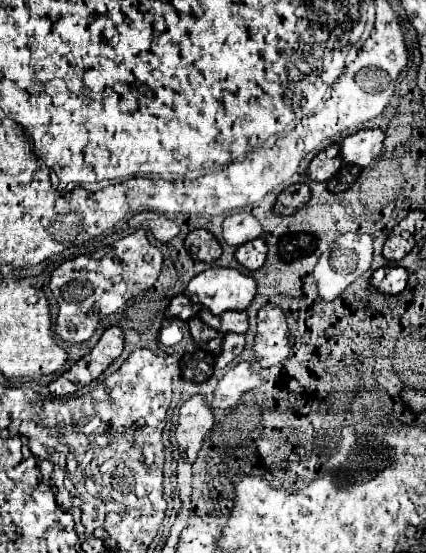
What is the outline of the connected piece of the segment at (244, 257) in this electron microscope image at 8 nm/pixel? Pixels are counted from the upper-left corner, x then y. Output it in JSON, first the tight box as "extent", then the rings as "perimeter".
{"extent":[235,238,267,270],"perimeter":[[[255,238],[253,242],[247,242],[237,248],[235,260],[245,266],[247,270],[257,270],[263,266],[267,258],[267,242],[263,238]]]}

